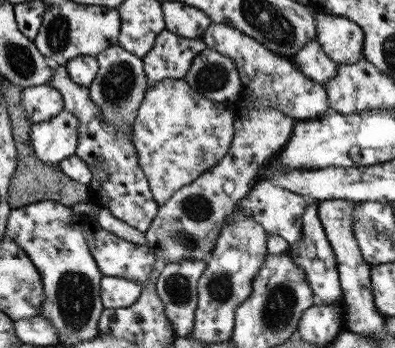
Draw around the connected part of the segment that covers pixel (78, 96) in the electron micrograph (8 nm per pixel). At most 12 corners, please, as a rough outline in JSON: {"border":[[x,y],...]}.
{"border":[[64,64],[50,85],[78,118],[97,204],[145,233],[157,215],[131,130],[103,122]]}

